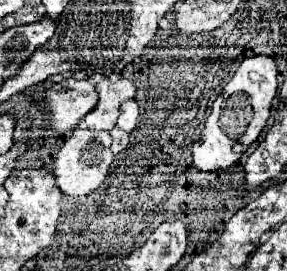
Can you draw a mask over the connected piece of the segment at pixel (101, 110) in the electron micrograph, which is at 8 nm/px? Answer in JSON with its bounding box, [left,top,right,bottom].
[85,77,137,130]

